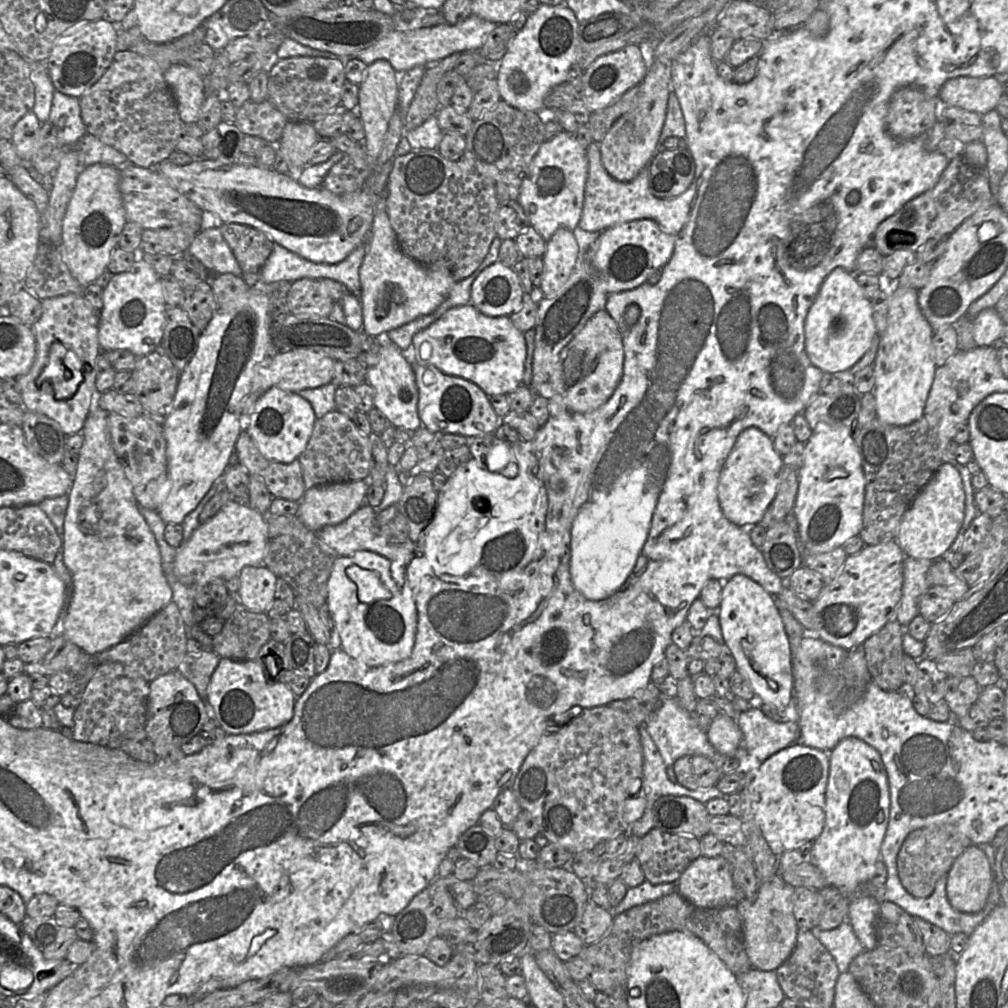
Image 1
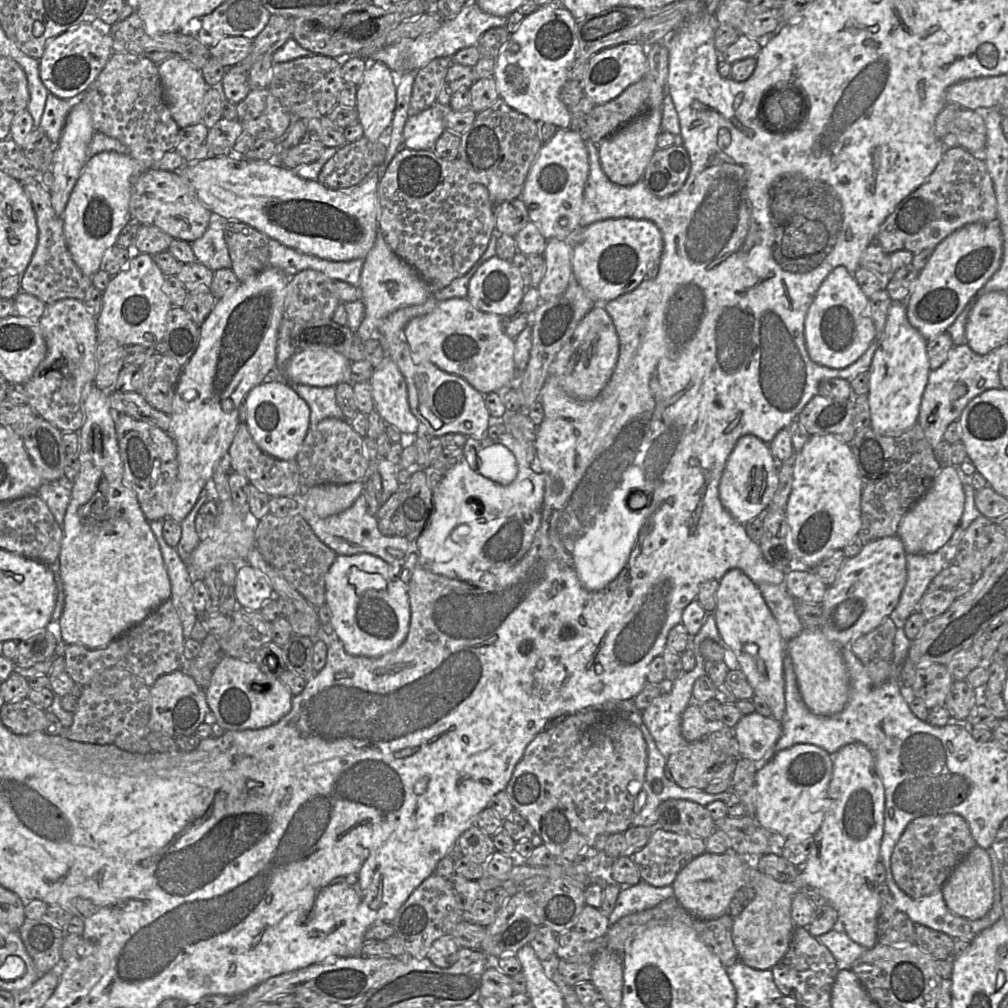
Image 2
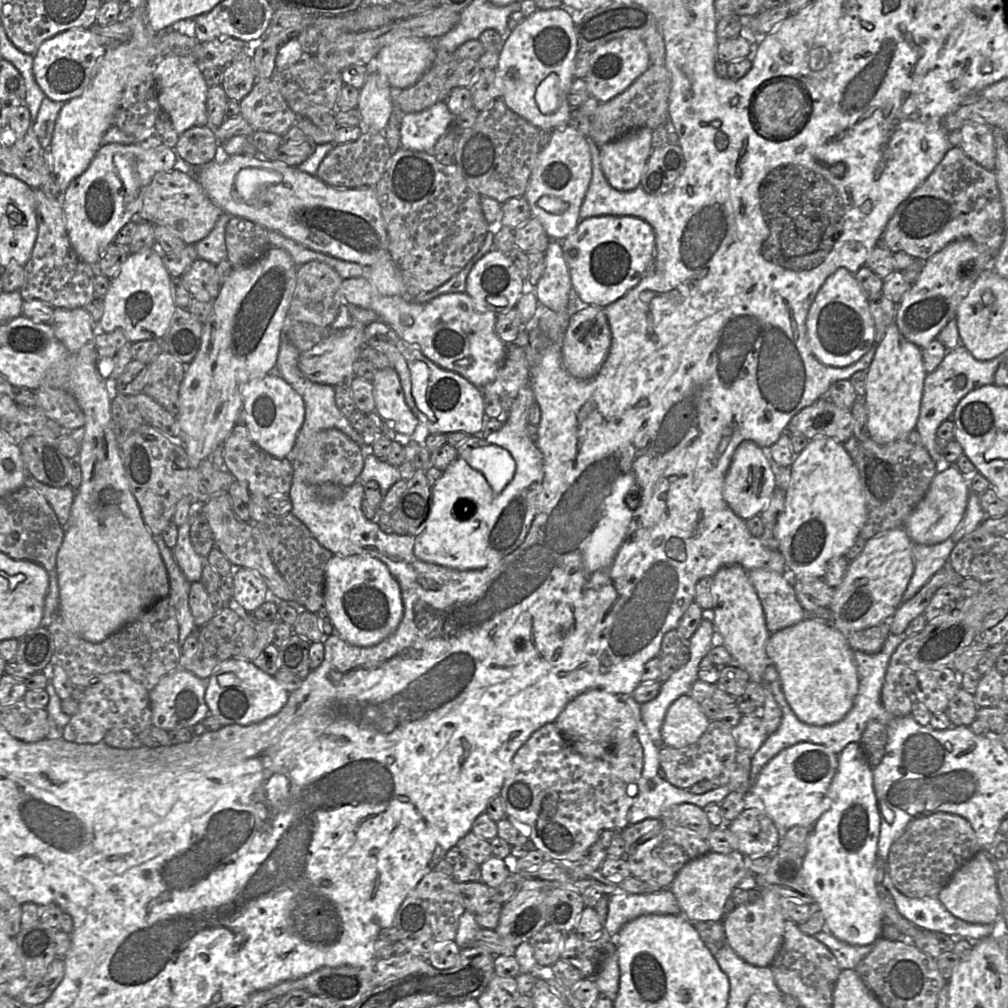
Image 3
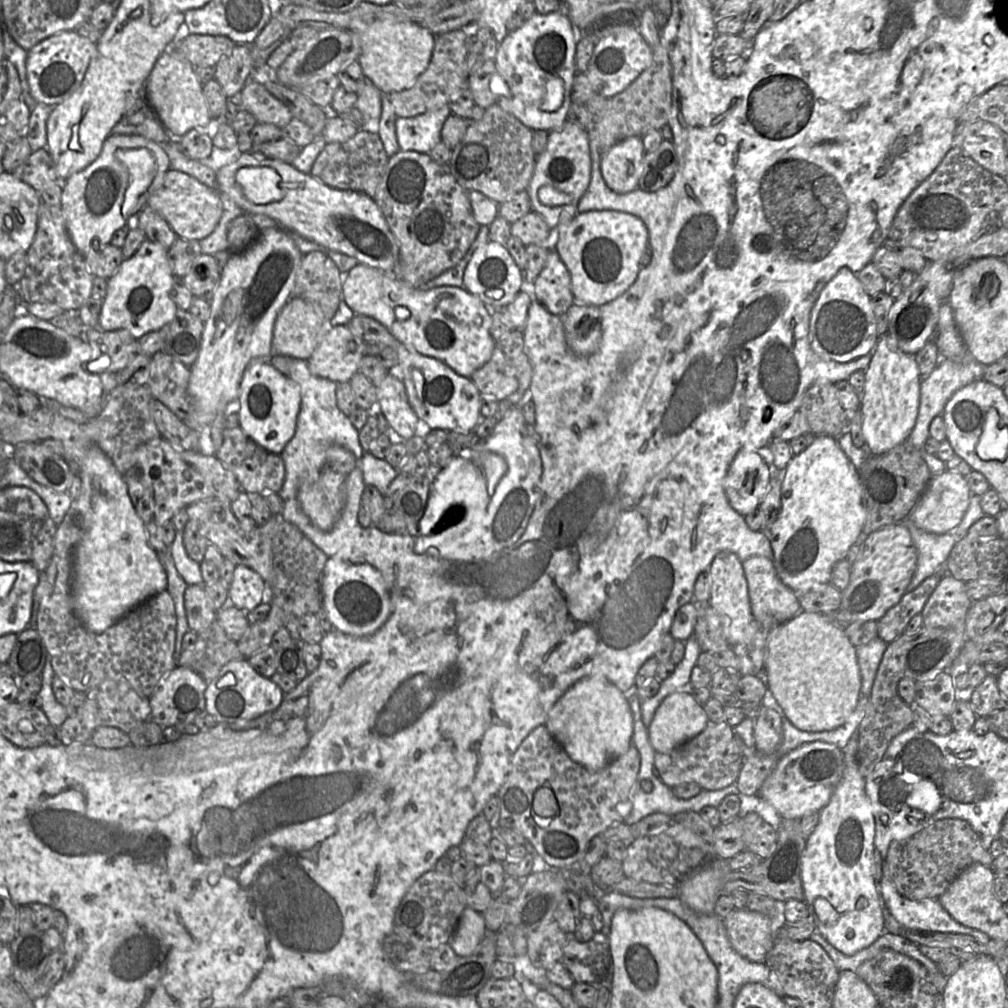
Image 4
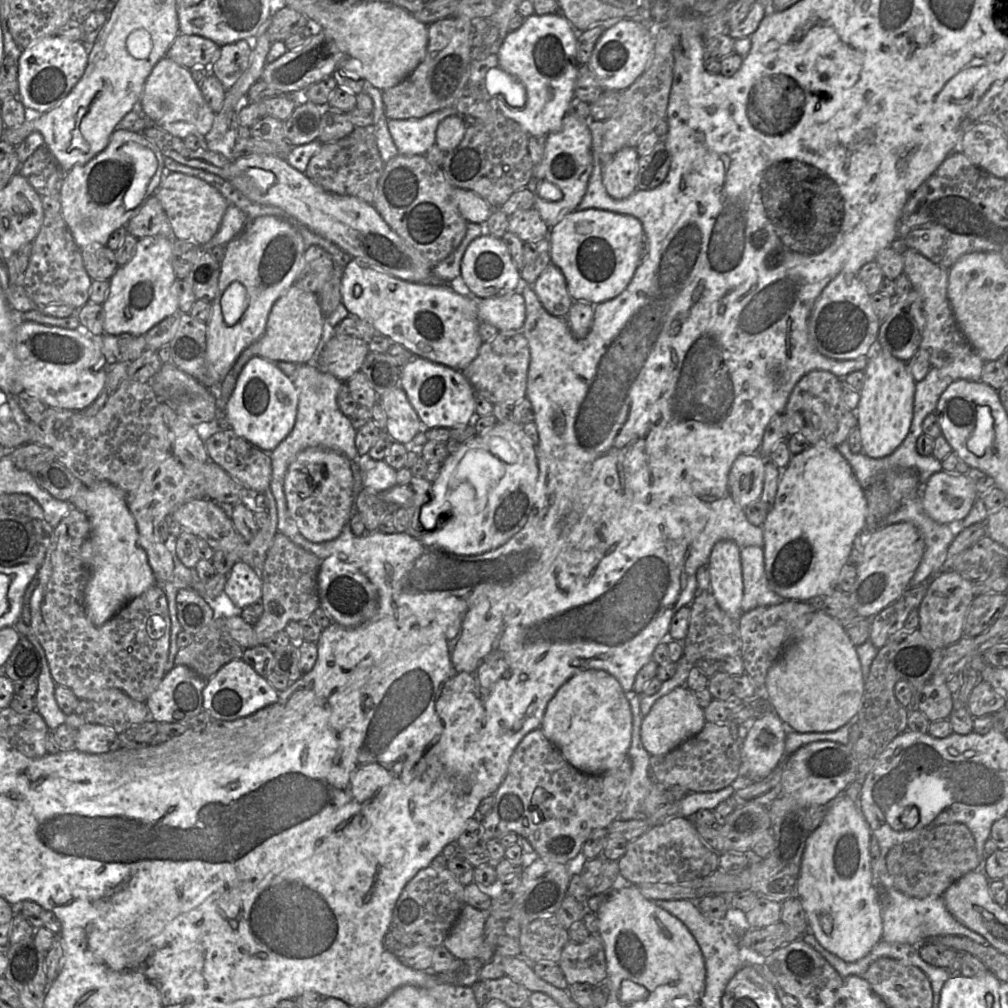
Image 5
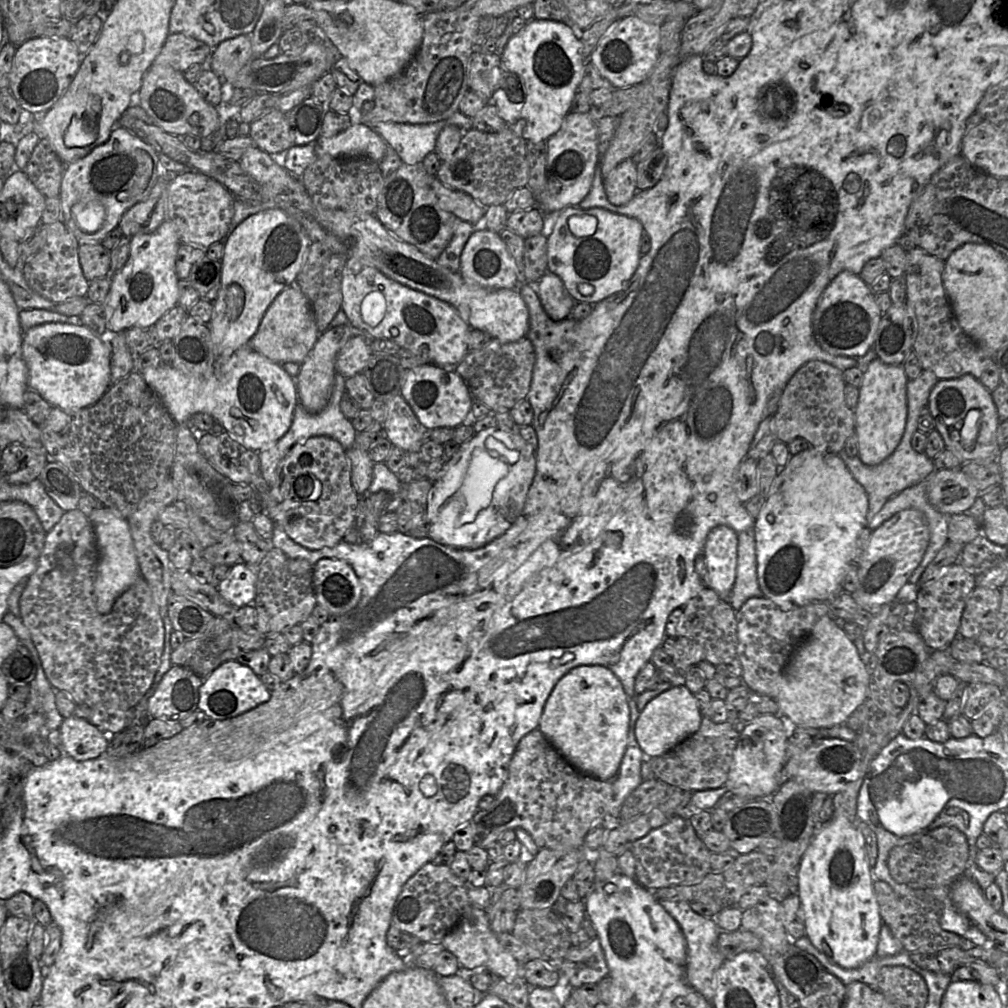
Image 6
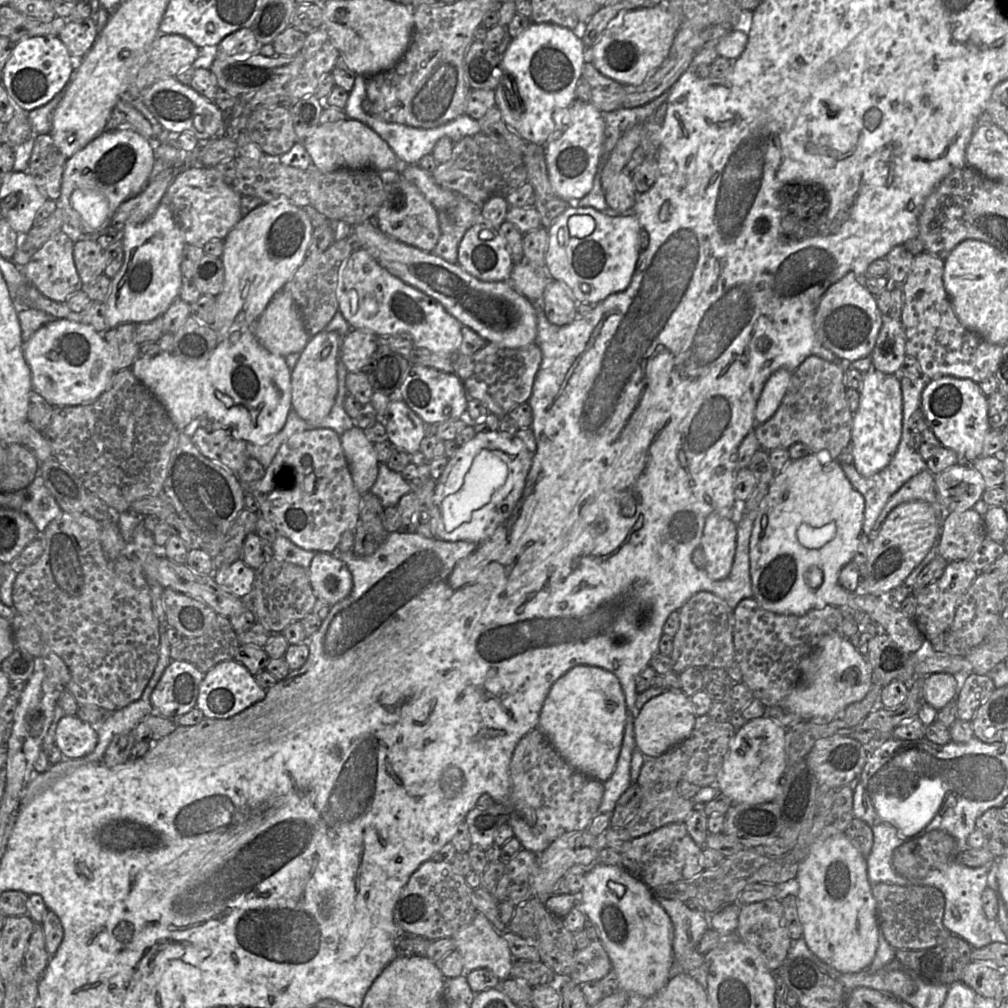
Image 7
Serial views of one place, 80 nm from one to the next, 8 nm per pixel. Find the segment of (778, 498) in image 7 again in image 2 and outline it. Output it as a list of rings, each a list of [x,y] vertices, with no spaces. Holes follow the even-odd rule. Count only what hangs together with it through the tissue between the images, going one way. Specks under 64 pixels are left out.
[[[834,434],[811,435],[796,453],[791,492],[785,506],[787,547],[794,564],[813,569],[836,550],[843,550],[861,528],[861,479],[848,443]]]

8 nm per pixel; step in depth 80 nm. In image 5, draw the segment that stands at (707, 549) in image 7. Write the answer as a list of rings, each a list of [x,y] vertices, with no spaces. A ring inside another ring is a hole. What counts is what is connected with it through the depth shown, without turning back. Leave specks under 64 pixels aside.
[[[720,540],[714,544],[707,566],[710,575],[710,591],[719,607],[732,619],[741,616],[743,581],[740,547],[731,540]]]

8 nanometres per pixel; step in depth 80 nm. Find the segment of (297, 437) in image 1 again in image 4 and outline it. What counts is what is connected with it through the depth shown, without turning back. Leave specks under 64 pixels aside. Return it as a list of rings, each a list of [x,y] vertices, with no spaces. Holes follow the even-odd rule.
[[[254,359],[242,378],[238,401],[240,428],[266,451],[281,455],[296,432],[301,408],[299,384],[275,369],[269,360]]]

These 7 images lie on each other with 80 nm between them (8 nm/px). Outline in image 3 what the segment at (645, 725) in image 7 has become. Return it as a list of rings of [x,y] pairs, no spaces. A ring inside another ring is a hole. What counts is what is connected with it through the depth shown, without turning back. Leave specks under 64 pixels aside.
[[[690,694],[676,699],[668,708],[662,727],[663,746],[681,748],[695,743],[707,730],[710,721]]]

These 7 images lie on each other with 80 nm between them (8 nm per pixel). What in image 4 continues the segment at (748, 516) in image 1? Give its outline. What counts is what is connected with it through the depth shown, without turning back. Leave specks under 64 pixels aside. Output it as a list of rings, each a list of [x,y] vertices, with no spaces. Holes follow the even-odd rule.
[[[740,450],[724,478],[724,490],[731,507],[745,517],[759,508],[770,482],[767,464],[758,452]]]

